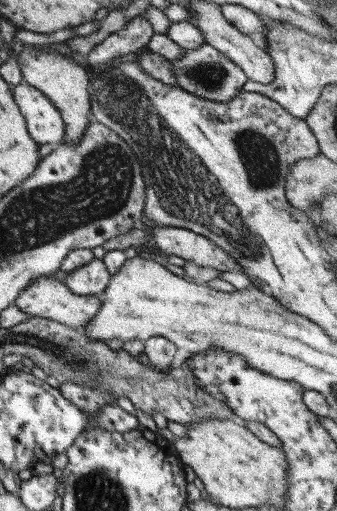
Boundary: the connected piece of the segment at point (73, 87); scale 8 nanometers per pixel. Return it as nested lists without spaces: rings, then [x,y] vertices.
[[[26,46],[16,58],[22,71],[23,82],[43,92],[61,112],[65,126],[62,141],[79,143],[88,129],[89,113],[92,111],[88,91],[90,74],[85,67],[79,66],[77,62],[63,54],[42,52],[38,48],[30,50],[29,46]]]

